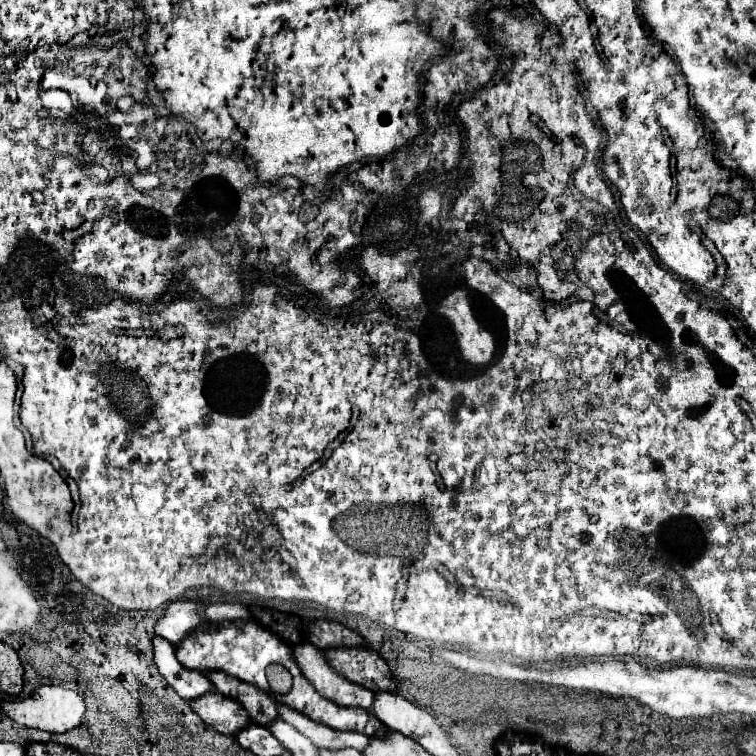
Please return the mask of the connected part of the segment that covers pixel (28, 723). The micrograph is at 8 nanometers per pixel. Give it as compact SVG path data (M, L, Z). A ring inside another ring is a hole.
M43 685L29 699L23 699L23 701L1 701L1 707L13 721L25 727L33 727L49 733L65 733L79 727L83 723L83 715L87 709L79 693L57 685Z

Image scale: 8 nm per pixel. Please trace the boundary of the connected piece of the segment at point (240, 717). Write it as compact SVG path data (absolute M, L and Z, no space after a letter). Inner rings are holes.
M219 693L193 699L191 707L207 725L215 727L223 735L237 735L241 729L249 725L249 715L245 713L245 709L237 701Z

